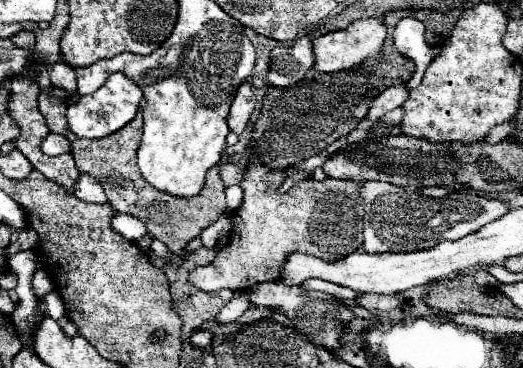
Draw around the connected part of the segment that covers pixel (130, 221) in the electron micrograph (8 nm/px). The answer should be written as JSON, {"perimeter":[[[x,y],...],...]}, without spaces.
{"perimeter":[[[113,213],[111,227],[113,227],[113,231],[117,231],[119,235],[123,235],[129,241],[137,241],[137,239],[141,239],[147,233],[145,225],[139,219],[123,215],[123,213]]]}

